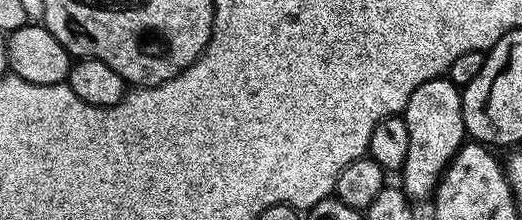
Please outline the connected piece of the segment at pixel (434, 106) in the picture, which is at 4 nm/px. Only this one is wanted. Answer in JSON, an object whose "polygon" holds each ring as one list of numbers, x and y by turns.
{"polygon":[[444,76,415,87,411,99,407,99,407,107,403,114,407,123,407,159,399,171,399,185,405,190,406,197,432,198,434,189,445,174,445,168,462,145,466,144,461,95,462,90,459,86,449,80,448,76]]}

